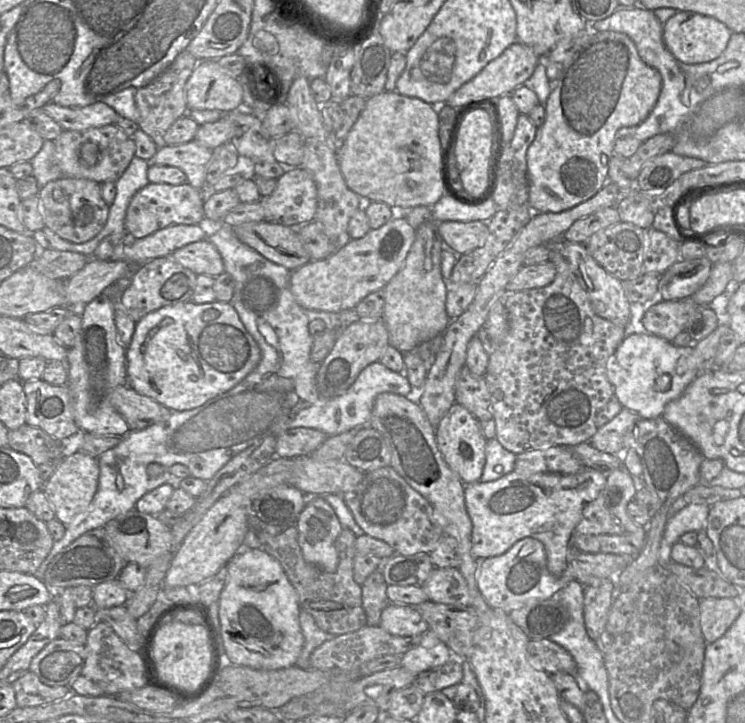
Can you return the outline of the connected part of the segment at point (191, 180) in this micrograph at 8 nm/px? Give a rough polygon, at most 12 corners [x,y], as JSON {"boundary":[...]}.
{"boundary":[[192,140],[158,147],[151,163],[177,167],[208,191],[212,149]]}

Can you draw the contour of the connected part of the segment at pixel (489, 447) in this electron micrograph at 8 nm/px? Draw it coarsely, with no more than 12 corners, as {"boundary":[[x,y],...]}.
{"boundary":[[496,438],[486,441],[481,482],[514,471],[517,455]]}

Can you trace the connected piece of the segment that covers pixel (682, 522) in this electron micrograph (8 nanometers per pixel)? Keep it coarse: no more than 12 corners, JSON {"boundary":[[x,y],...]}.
{"boundary":[[690,503],[671,514],[663,534],[661,565],[671,546],[706,529],[710,507]]}

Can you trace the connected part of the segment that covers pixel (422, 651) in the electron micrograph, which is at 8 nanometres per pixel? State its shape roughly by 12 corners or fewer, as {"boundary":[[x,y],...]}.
{"boundary":[[442,642],[402,655],[399,667],[418,676],[455,657]]}

